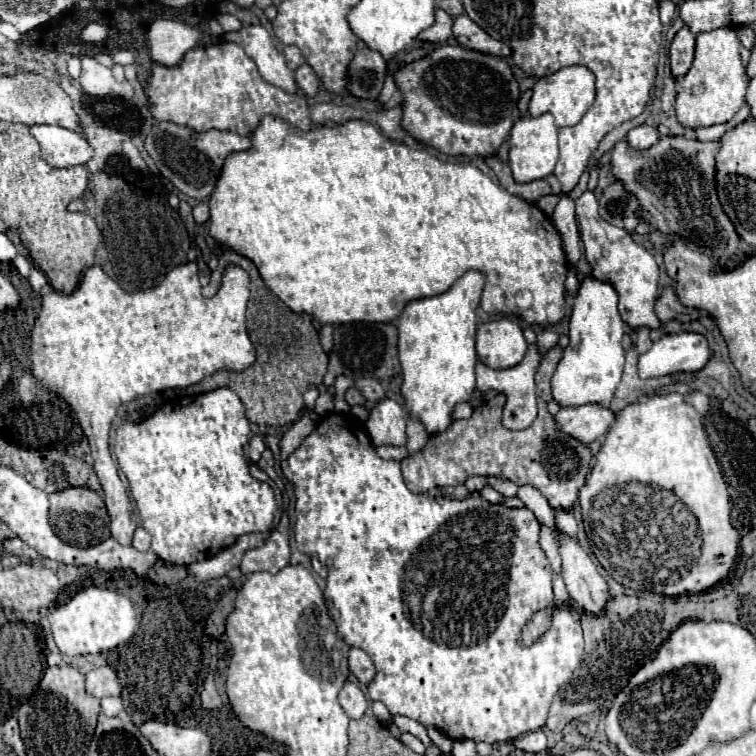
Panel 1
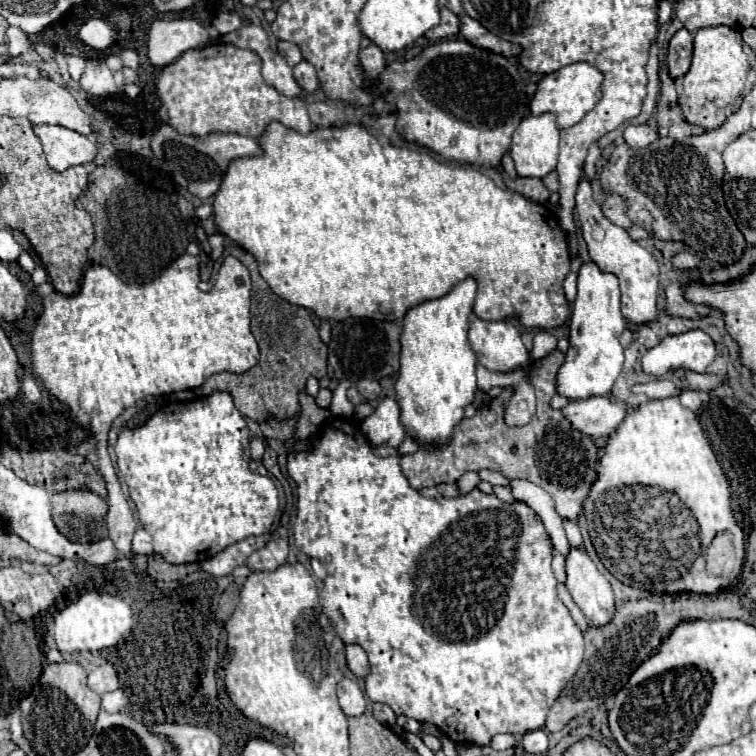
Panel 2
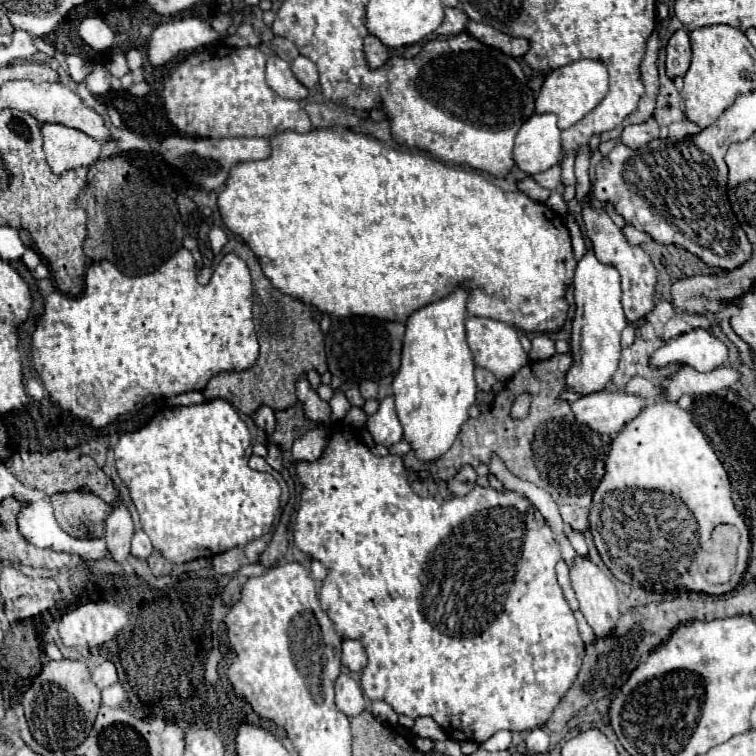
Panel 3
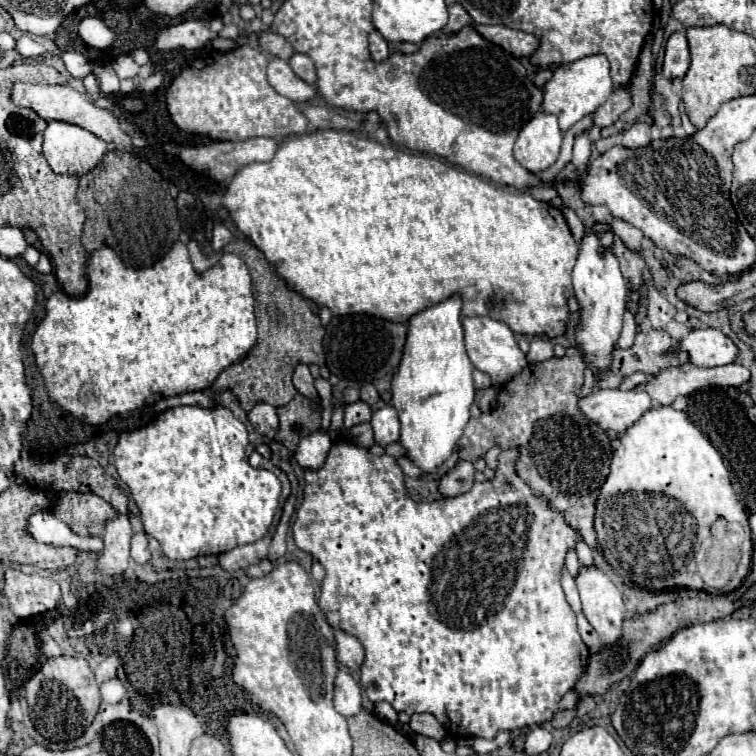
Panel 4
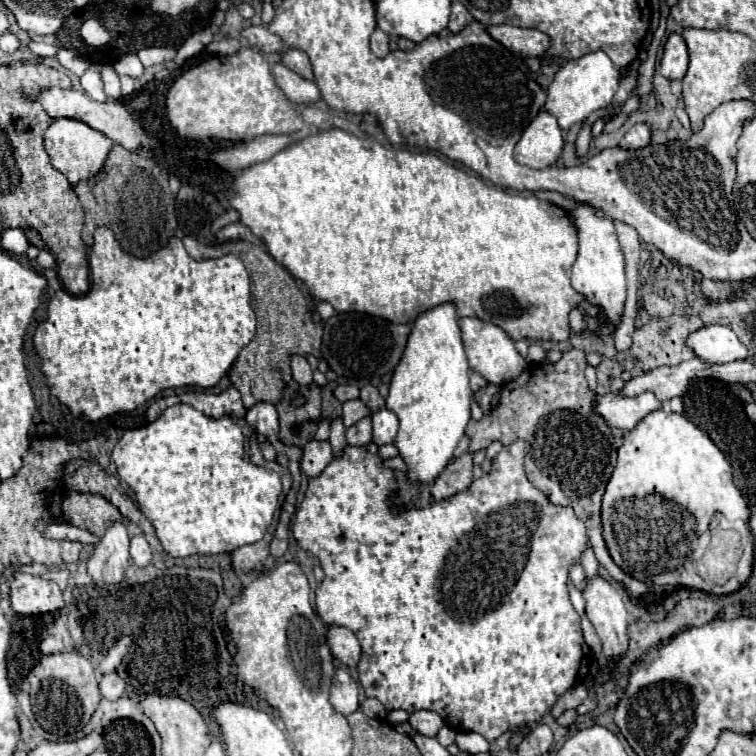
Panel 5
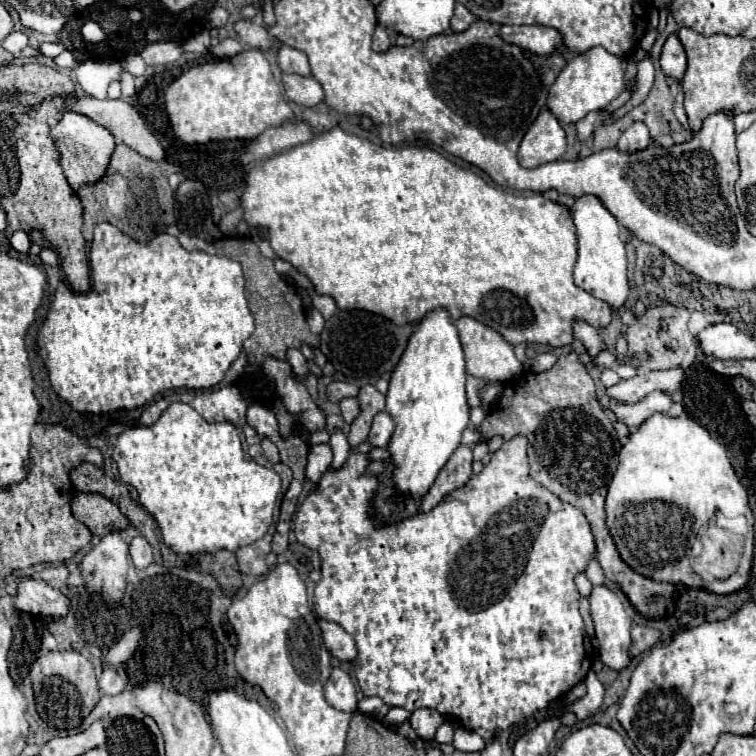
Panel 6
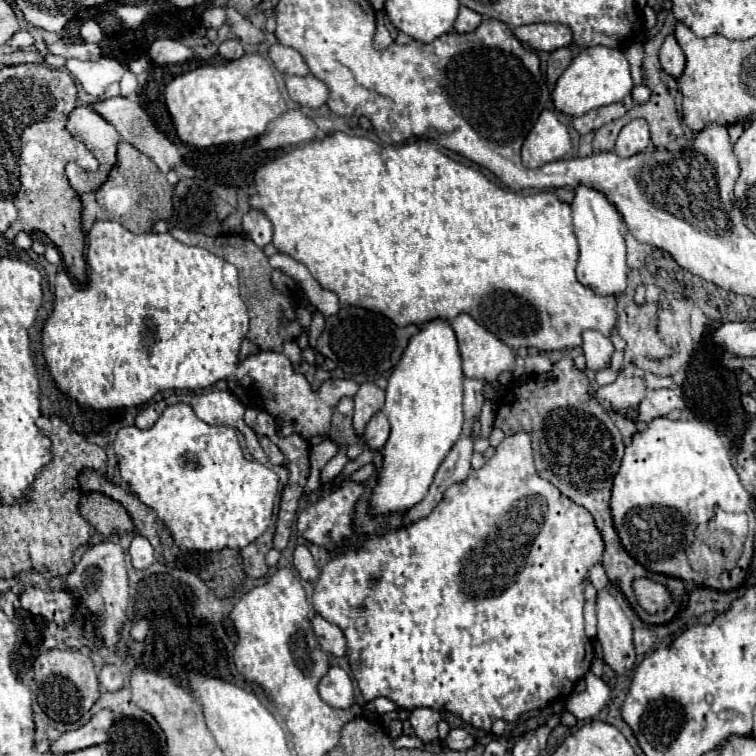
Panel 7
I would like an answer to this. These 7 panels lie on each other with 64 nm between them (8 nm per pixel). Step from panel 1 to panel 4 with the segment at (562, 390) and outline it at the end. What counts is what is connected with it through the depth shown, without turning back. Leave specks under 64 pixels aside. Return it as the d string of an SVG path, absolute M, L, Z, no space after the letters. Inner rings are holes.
M590 228L580 242L580 254L572 270L574 294L580 304L580 326L576 336L584 352L584 360L590 366L594 366L594 370L604 370L612 364L612 350L616 348L616 340L622 330L622 314L626 308L626 294L628 294L618 258L612 252L612 242L614 242L612 230L594 232Z

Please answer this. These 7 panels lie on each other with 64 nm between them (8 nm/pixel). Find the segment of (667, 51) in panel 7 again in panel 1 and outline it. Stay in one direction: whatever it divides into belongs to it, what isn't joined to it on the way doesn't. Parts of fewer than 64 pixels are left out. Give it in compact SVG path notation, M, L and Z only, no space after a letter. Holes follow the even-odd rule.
M684 26L672 40L670 44L670 68L672 76L684 76L694 60L694 34Z

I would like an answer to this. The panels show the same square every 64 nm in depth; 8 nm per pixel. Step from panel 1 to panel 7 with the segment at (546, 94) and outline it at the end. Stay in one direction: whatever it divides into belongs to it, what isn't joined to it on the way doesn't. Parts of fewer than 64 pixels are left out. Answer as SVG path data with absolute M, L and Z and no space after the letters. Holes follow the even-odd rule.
M592 46L592 48L584 48L558 78L556 88L552 92L552 100L556 110L568 116L582 116L594 108L620 102L626 94L630 94L632 86L634 82L630 76L630 62L626 60L624 50Z

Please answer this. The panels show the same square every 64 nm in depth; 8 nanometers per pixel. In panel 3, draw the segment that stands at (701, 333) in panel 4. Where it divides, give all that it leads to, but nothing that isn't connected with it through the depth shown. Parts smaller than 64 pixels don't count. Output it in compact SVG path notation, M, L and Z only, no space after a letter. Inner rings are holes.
M696 328L678 338L668 340L662 348L658 348L652 354L650 364L660 368L676 362L688 364L698 372L710 372L726 364L726 360L728 360L728 346L722 340L718 340L712 332Z

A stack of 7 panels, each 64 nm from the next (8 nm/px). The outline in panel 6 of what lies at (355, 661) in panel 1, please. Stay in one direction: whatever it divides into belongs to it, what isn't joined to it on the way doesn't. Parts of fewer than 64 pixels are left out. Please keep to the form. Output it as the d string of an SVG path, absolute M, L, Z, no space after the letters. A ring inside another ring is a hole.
M318 620L318 626L322 630L322 642L334 658L348 660L348 662L356 658L354 638L344 628L340 628L334 622L326 622L326 620Z

